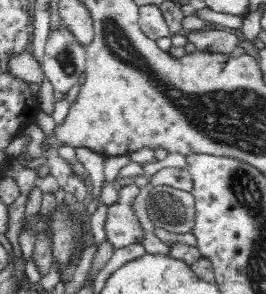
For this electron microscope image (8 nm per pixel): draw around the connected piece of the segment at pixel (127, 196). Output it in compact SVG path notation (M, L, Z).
M136 184L128 185L124 187L119 193L118 203L110 205L108 207L108 216L106 221L106 235L109 236L109 240L118 247L124 247L130 243L142 243L142 228L134 215L130 203L140 193L141 189Z

